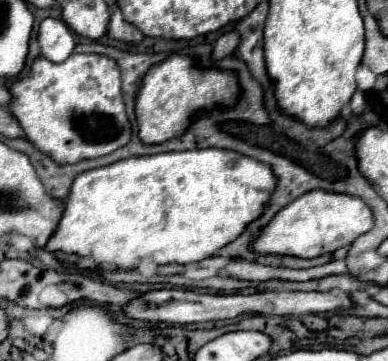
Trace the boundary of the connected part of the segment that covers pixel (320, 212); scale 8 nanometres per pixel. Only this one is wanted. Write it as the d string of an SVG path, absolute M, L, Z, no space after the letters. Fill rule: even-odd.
M314 189L282 207L270 219L270 223L252 237L248 247L252 253L260 255L290 255L300 259L314 259L320 255L330 255L340 247L348 247L356 237L370 231L372 225L372 213L362 199Z

